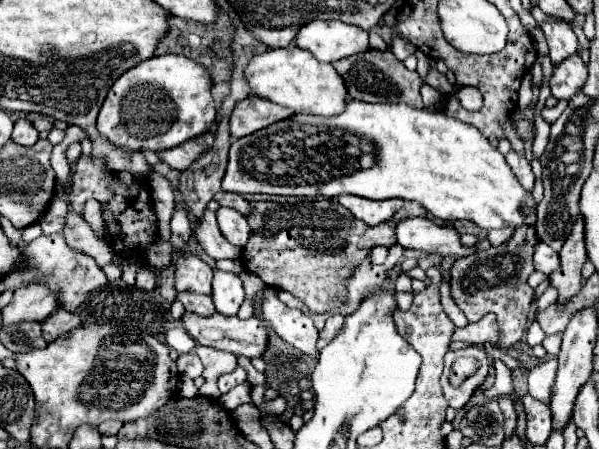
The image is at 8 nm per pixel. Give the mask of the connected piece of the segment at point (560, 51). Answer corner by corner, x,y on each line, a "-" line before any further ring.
546,22
546,24
540,24
540,28
546,34
550,60
554,66
560,64
562,60
566,60
566,56
576,54
576,46
578,46
576,34
572,32
572,28
568,24

